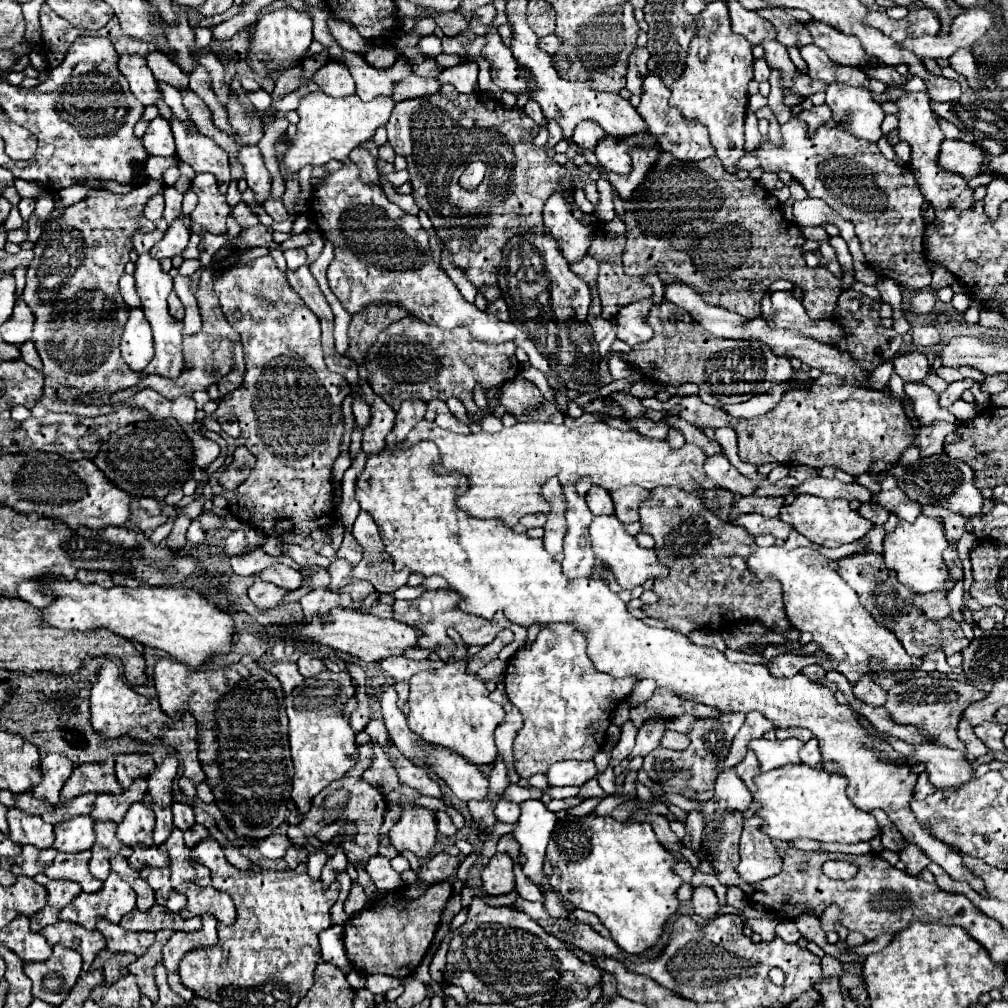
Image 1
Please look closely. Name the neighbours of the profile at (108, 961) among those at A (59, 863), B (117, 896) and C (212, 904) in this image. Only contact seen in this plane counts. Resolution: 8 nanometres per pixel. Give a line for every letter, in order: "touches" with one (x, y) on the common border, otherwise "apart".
A: apart
B: apart
C: apart

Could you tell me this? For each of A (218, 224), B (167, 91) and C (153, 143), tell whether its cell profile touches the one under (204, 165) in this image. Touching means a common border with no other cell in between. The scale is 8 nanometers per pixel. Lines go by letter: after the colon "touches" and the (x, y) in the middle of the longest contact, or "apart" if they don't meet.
A: touches (215, 179)
B: touches (180, 119)
C: touches (173, 137)

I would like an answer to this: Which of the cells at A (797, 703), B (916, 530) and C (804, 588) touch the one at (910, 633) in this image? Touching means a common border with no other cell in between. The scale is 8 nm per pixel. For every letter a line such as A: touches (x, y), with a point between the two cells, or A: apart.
A: apart
B: touches (896, 575)
C: touches (873, 616)

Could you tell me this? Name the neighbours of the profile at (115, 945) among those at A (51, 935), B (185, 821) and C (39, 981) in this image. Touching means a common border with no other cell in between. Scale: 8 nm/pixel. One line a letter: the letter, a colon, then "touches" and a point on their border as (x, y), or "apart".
A: touches (103, 937)
B: apart
C: apart

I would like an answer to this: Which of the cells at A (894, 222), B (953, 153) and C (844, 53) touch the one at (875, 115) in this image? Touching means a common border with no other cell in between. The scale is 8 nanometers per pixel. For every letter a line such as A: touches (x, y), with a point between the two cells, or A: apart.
A: touches (855, 135)
B: apart
C: apart

